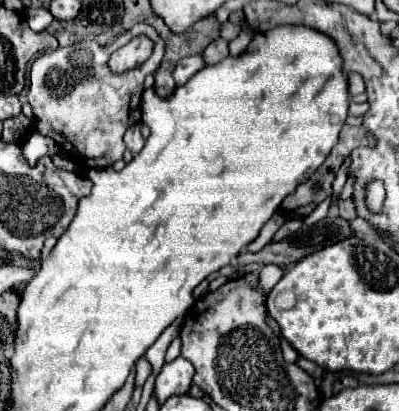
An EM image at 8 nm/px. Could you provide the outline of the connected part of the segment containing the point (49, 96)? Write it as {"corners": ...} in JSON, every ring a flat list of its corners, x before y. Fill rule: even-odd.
{"corners":[[146,23,134,25,112,45,80,41,40,55,30,67,28,91,28,101,36,115,36,131,52,137,70,155,70,159,82,167,110,167,114,161,122,159,126,151,122,135,130,125,140,121,140,95,144,89,144,77,158,69,162,57,164,41,158,35,158,31],[142,33,150,39,160,39,156,41,150,59,144,65,130,69,126,73,112,73,108,67,110,55,122,45,126,45,132,37,138,37],[84,55,90,55,90,61,84,61]]}

